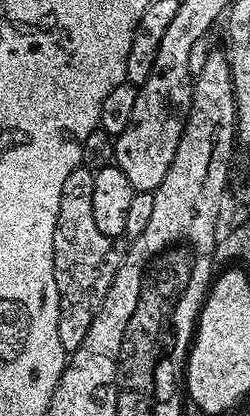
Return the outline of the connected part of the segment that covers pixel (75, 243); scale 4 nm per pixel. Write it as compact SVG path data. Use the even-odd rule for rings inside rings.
M78 167L67 175L63 192L59 194L59 215L53 236L53 258L55 259L55 283L59 291L59 343L63 343L66 354L73 354L83 343L111 283L115 271L119 271L123 249L114 238L103 235L95 227L91 216L91 191L95 187L92 168Z

